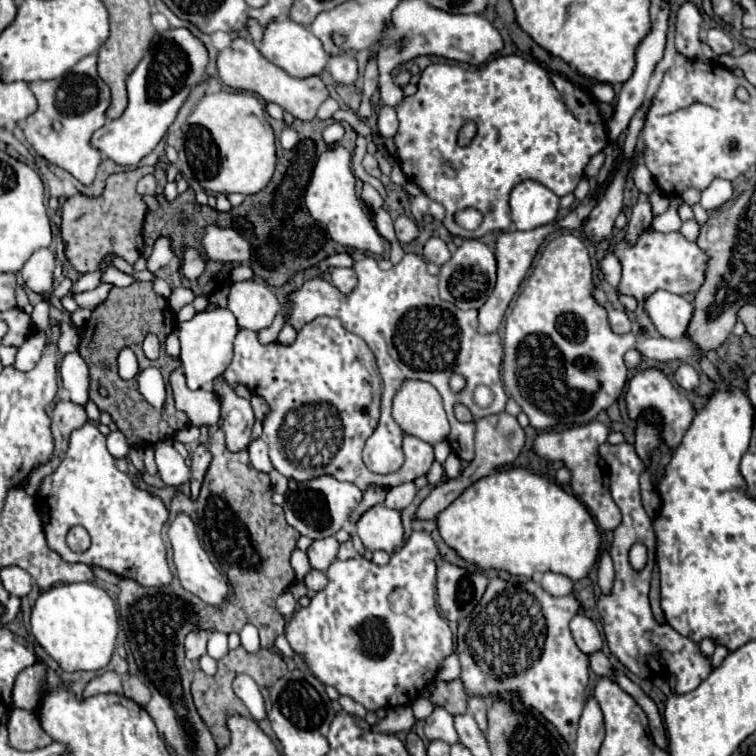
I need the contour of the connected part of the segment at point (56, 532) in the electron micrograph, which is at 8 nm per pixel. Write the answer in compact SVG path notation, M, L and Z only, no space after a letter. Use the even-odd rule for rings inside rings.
M87 422L83 428L79 428L71 434L65 460L59 464L59 468L51 476L47 476L43 480L39 494L35 496L35 504L37 504L39 516L43 520L43 530L45 530L49 548L55 550L57 554L61 554L61 558L65 562L83 562L83 564L99 566L99 568L115 572L121 578L133 578L141 586L167 586L173 580L173 574L167 564L165 544L161 538L163 524L167 522L167 516L169 516L167 508L163 506L163 502L157 496L153 496L145 490L139 490L137 486L133 486L133 482L127 474L117 470L115 458L109 454L107 446L105 446L105 436L97 430L97 426L93 422ZM73 526L85 526L85 530L91 536L91 548L83 554L71 552L65 544L65 536L67 536L69 528L73 528Z

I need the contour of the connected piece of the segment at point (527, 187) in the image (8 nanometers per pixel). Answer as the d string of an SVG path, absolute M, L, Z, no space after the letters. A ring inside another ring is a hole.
M523 180L511 192L511 218L517 230L533 230L557 218L559 196L535 180Z

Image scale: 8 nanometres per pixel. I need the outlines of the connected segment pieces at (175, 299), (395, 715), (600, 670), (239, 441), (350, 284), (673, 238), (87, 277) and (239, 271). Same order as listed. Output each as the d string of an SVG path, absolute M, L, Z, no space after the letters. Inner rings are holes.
M173 288L173 292L171 292L171 296L169 296L169 306L175 310L175 312L179 312L185 304L191 304L193 302L193 298L195 298L195 294L189 290L189 288Z
M403 706L403 708L389 708L387 716L377 726L373 726L373 730L395 734L399 730L413 730L415 724L417 720L411 712L411 706Z
M595 652L591 656L591 670L599 676L611 676L613 674L613 664L609 662L609 658L603 652Z
M217 376L213 382L213 392L221 400L221 420L223 420L221 428L225 432L227 450L241 452L251 442L251 426L255 418L249 400L237 396L235 390L225 392L225 388L233 388L233 386L227 384L223 376Z
M333 268L331 280L333 280L333 286L339 288L343 294L353 292L353 288L357 286L357 276L355 276L353 268Z
M653 228L639 234L639 240L635 244L619 240L613 248L613 254L621 260L623 266L623 276L617 292L629 294L639 302L645 302L647 296L651 296L655 290L667 290L679 296L695 294L705 280L705 270L709 262L709 256L695 242L685 240L681 232L663 234Z
M97 270L97 272L91 272L91 274L83 274L83 276L73 284L71 294L75 296L75 294L81 294L81 292L85 292L85 290L97 288L97 286L99 286L99 278L101 278L101 272L99 272L99 270Z
M241 265L232 270L230 281L232 283L249 280L254 276L253 270L247 265Z

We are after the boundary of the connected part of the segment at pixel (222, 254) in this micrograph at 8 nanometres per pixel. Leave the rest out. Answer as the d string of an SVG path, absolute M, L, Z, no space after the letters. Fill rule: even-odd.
M209 226L203 238L203 248L207 258L219 262L245 262L249 260L247 240L233 228Z

